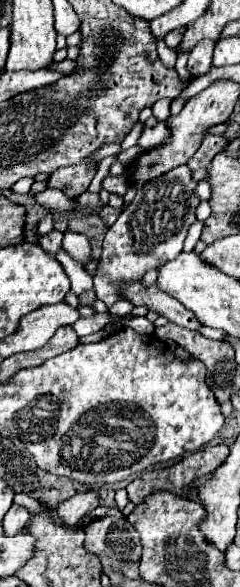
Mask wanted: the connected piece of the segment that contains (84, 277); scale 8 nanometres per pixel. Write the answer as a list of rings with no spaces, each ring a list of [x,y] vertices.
[[[61,250],[57,258],[59,258],[61,266],[65,268],[67,276],[71,278],[71,290],[73,290],[75,294],[81,294],[81,290],[93,288],[91,274],[89,274],[89,272],[85,272],[85,270],[75,262],[75,260],[71,260],[71,256],[67,256],[67,254],[65,254],[65,250]]]

